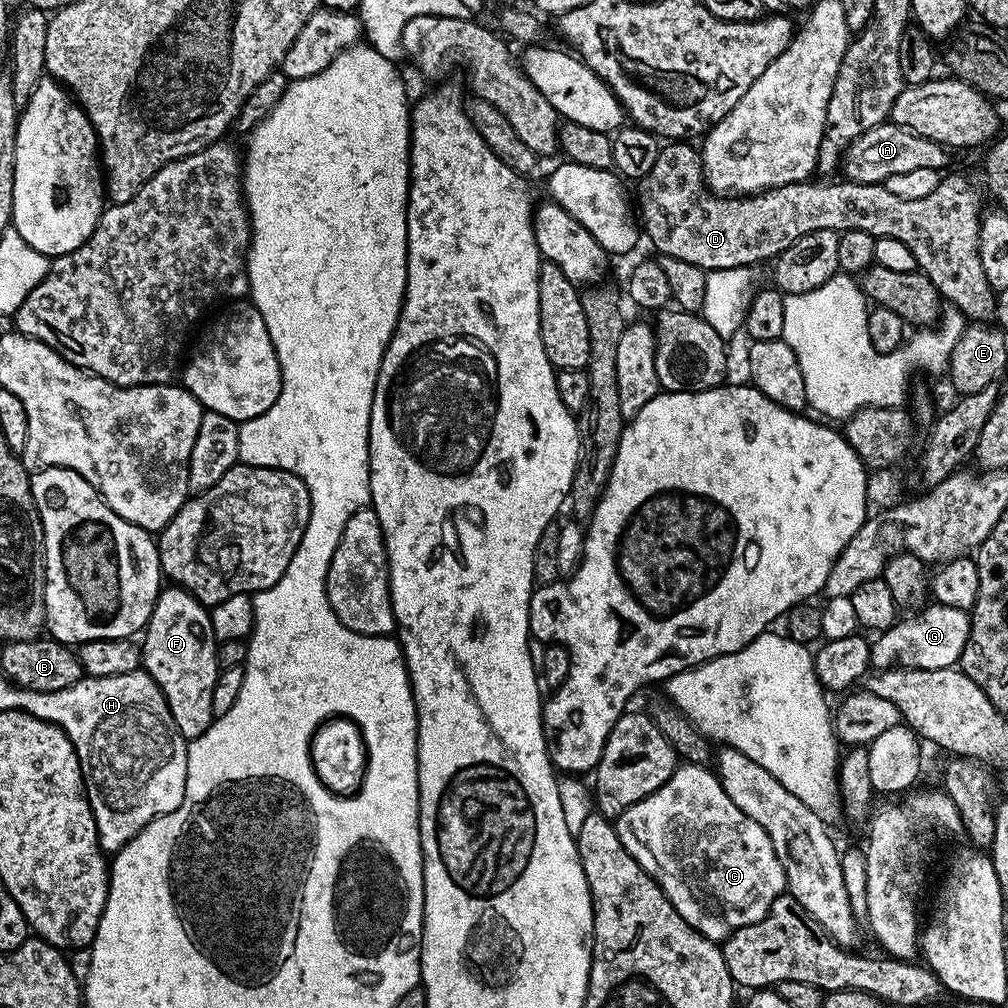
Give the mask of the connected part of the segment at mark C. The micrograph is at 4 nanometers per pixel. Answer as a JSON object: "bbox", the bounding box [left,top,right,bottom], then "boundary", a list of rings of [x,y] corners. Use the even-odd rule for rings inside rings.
{"bbox":[614,763,786,942],"boundary":[[[681,763],[674,774],[654,794],[634,802],[614,821],[622,846],[655,878],[668,901],[686,918],[692,928],[698,929],[708,940],[723,942],[742,926],[758,922],[770,910],[774,898],[785,895],[786,885],[782,862],[766,838],[766,830],[746,818],[726,794],[720,778],[711,767],[703,764]]]}

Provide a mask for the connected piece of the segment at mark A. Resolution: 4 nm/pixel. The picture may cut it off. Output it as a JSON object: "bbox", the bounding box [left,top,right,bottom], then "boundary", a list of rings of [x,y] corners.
{"bbox":[842,122,949,184],"boundary":[[[885,122],[866,130],[848,145],[842,156],[842,172],[847,179],[860,184],[883,184],[892,175],[902,175],[926,167],[944,170],[949,149],[930,138],[922,138],[902,126]]]}

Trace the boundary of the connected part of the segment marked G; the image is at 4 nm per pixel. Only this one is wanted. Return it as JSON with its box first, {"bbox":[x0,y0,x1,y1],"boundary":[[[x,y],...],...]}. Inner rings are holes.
{"bbox":[871,603,970,670],"boundary":[[[929,603],[909,620],[897,619],[891,628],[871,641],[872,668],[925,668],[938,670],[959,665],[960,655],[970,638],[970,616],[965,609]]]}

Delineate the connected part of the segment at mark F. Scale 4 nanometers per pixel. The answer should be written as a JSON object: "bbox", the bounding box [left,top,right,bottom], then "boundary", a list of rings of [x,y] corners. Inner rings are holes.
{"bbox":[142,587,217,742],"boundary":[[[161,587],[142,633],[142,668],[154,678],[154,682],[158,682],[170,706],[174,726],[178,726],[188,742],[206,734],[214,719],[217,643],[209,609],[198,603],[185,588]]]}

